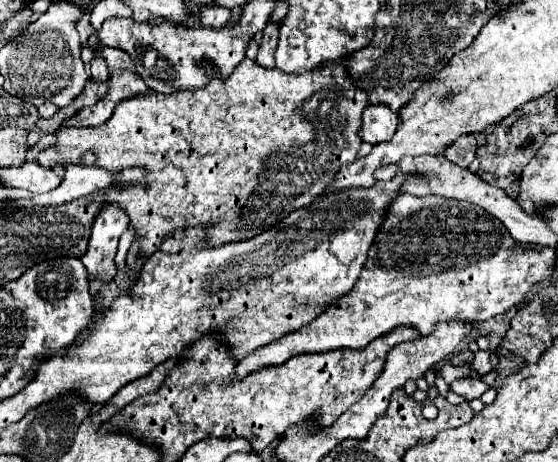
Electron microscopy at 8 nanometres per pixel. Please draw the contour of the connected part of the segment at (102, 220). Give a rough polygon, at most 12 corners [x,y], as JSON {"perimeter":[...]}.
{"perimeter":[[105,204],[81,262],[89,278],[115,276],[115,252],[127,212]]}

